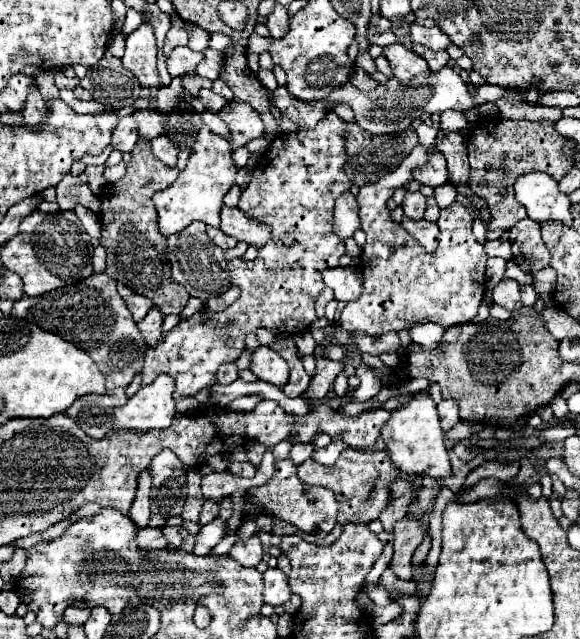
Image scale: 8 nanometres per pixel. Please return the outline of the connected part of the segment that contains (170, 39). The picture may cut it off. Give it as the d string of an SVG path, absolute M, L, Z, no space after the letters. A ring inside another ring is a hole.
M173 26L173 28L167 32L167 38L165 38L165 46L163 46L165 56L169 56L171 50L177 48L177 46L185 46L187 40L189 40L189 36L187 36L185 28L177 28L177 26Z

